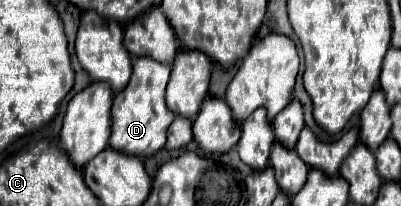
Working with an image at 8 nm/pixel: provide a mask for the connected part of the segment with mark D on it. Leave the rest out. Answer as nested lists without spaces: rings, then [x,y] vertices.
[[[151,56],[133,58],[133,74],[129,84],[115,94],[111,110],[111,138],[109,146],[121,152],[133,152],[135,156],[147,158],[165,146],[165,134],[175,120],[175,114],[167,110],[165,88],[169,82],[171,68],[153,60]]]

